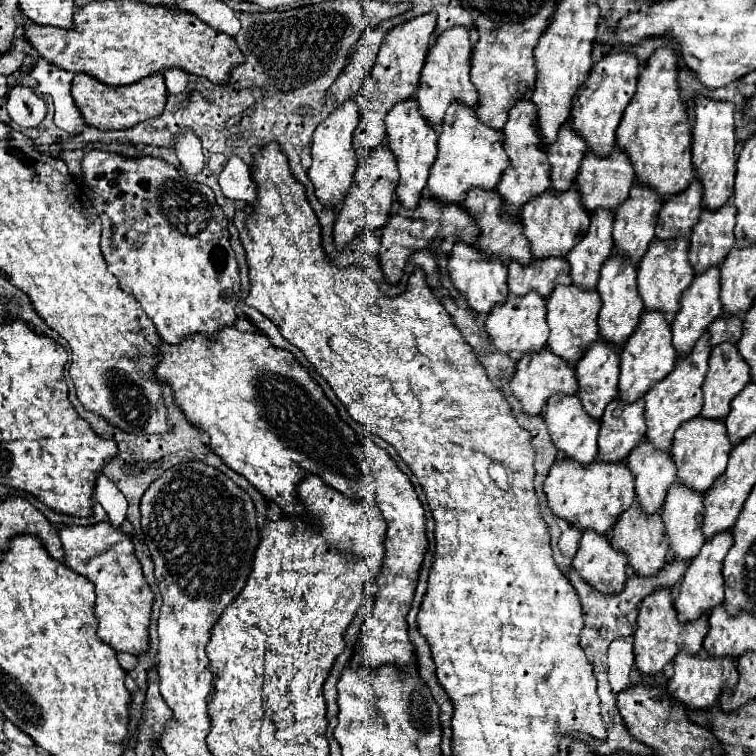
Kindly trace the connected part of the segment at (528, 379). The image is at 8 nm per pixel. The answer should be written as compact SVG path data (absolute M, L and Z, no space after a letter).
M544 347L536 353L524 355L518 361L518 369L516 369L516 375L510 383L510 389L520 399L522 409L528 415L536 415L536 413L544 411L544 405L552 393L576 393L578 391L578 379L576 379L574 367L568 361L564 361L556 353L552 353L550 347Z

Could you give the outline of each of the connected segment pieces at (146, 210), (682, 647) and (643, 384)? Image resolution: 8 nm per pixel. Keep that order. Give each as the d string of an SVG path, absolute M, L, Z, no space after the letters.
M90 149L84 153L84 159L82 159L82 191L88 195L88 199L92 201L96 213L100 215L102 219L102 253L104 253L104 259L108 263L108 271L112 275L118 277L118 283L120 283L120 289L122 291L128 291L130 295L136 297L136 301L140 303L140 307L146 311L146 315L154 321L156 325L156 331L160 333L160 337L168 343L180 343L186 335L192 335L192 333L206 333L206 335L212 335L214 331L226 327L226 325L234 325L236 321L236 303L238 303L238 297L240 297L240 277L238 277L238 263L236 263L236 257L234 257L234 251L230 247L230 233L228 233L228 219L224 217L220 205L216 203L214 199L214 193L208 185L204 183L196 183L196 181L190 181L186 177L180 175L180 171L166 163L164 159L160 157L150 157L150 155L144 155L144 157L126 157L122 153L112 153L112 151L102 151L102 149Z
M656 589L656 593L650 593L638 605L638 625L634 631L636 667L642 673L660 673L664 669L664 665L676 657L676 653L686 651L690 655L696 655L702 649L702 641L704 641L706 633L708 633L708 615L702 615L696 621L682 623L678 619L678 611L674 607L672 591Z
M644 311L640 317L640 323L636 325L634 333L626 339L622 353L620 353L622 361L620 361L620 397L628 403L640 399L646 395L646 391L650 389L650 385L654 385L654 381L664 379L678 357L678 351L672 345L672 333L670 333L670 323L666 321L664 313L660 311Z

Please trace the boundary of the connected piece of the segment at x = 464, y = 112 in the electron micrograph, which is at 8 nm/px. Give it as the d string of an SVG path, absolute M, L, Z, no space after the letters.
M454 101L442 121L438 137L438 157L430 167L428 191L432 197L444 203L460 203L464 193L472 187L496 189L510 159L504 151L504 133L492 129L476 117L476 111L462 101Z

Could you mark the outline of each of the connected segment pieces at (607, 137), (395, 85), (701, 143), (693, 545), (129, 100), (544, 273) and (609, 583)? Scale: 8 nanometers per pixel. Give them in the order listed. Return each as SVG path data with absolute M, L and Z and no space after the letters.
M610 51L598 63L594 63L592 71L584 85L576 91L572 99L572 125L574 129L586 137L588 149L598 155L608 155L616 145L616 127L622 119L622 113L636 91L638 71L642 69L642 61L624 51Z
M436 11L408 19L402 25L396 25L386 33L384 43L378 53L378 59L376 59L376 65L362 87L370 105L368 105L368 113L360 119L360 123L356 127L354 149L378 147L386 139L384 119L386 119L388 111L392 109L394 101L402 101L404 97L414 95L414 89L418 85L418 75L424 65L424 57L430 49L430 39L432 39L434 27L436 27Z
M704 95L694 99L694 129L692 129L692 163L704 185L704 207L718 209L734 195L734 177L736 177L736 137L734 137L734 109L732 101L716 101Z
M684 483L670 485L662 507L662 519L670 537L670 547L678 559L692 559L704 545L702 533L704 497Z
M76 73L74 81L72 81L72 99L74 99L76 107L80 109L84 123L90 127L96 127L96 129L126 129L144 119L160 115L164 111L166 97L168 97L168 89L164 85L162 73L148 75L140 81L124 85L124 87L104 85L86 73Z
M566 257L534 259L530 265L512 261L508 265L508 289L514 295L524 295L526 291L536 289L542 297L548 297L558 283L572 283Z
M586 529L574 557L574 569L584 581L602 589L602 593L614 595L624 589L628 555L620 549L612 549L608 535Z

